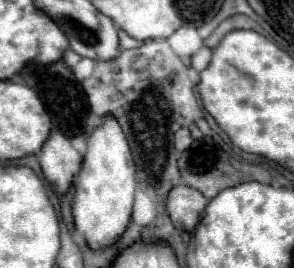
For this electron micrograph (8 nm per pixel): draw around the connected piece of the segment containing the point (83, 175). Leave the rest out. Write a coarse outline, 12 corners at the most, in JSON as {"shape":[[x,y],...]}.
{"shape":[[115,118],[89,138],[75,228],[111,248],[131,222],[135,164]]}

